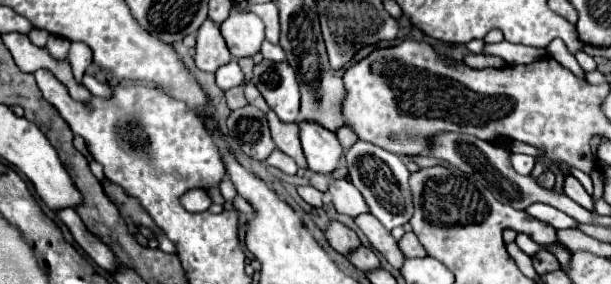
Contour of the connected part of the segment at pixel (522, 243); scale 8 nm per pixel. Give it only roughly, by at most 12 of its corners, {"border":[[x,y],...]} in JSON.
{"border":[[520,233],[516,245],[526,253],[534,255],[540,245],[536,245],[528,235]]}

